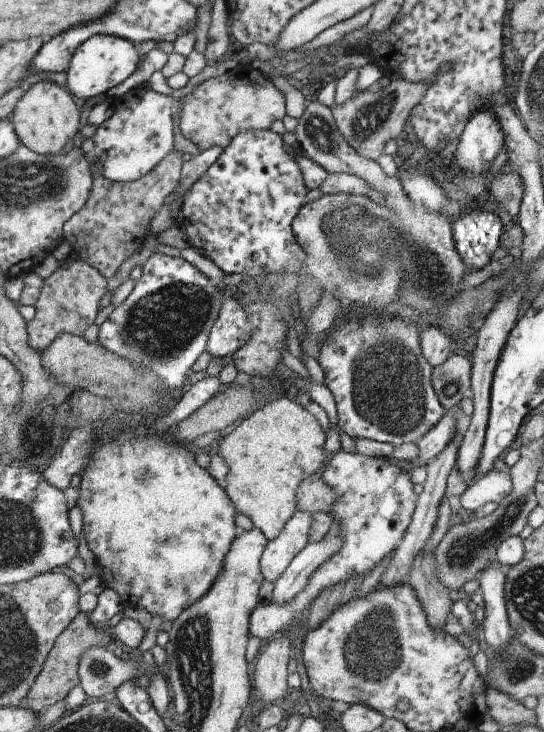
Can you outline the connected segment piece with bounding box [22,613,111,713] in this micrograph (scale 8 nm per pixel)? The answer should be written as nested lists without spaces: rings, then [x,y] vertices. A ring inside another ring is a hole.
[[[79,613],[68,628],[64,630],[64,633],[58,636],[36,681],[32,684],[27,697],[24,699],[23,707],[42,713],[49,706],[64,699],[74,687],[80,685],[80,678],[78,677],[80,658],[92,646],[100,646],[100,648],[111,647],[111,634],[108,631],[102,632],[102,630],[94,628],[90,624],[90,618],[88,618],[87,614]]]

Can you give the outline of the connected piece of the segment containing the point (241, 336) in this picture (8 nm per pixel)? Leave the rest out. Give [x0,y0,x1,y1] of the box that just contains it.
[206,295,250,357]

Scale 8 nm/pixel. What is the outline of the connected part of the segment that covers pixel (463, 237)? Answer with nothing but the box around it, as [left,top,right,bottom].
[453,212,503,273]

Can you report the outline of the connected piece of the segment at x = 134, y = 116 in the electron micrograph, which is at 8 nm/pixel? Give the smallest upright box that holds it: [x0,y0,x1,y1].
[92,83,179,182]

